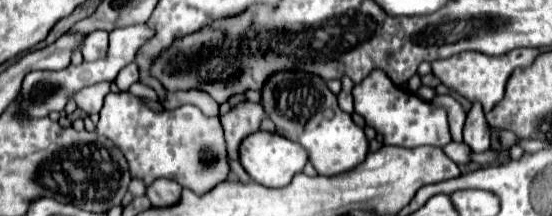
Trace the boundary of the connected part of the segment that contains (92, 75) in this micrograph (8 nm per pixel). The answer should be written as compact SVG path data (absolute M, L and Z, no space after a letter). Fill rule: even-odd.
M131 25L127 29L119 27L109 33L109 49L103 59L83 61L81 65L69 65L63 71L31 71L26 75L22 87L22 98L17 105L17 113L23 119L43 119L51 113L61 113L69 101L75 99L75 93L83 87L97 85L99 81L115 81L117 73L131 61L135 61L143 43L147 43L155 35L155 29L145 25Z

